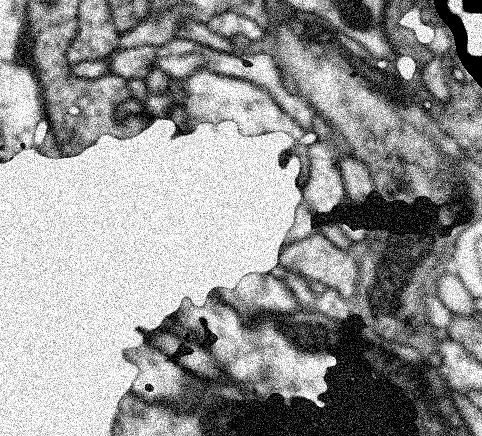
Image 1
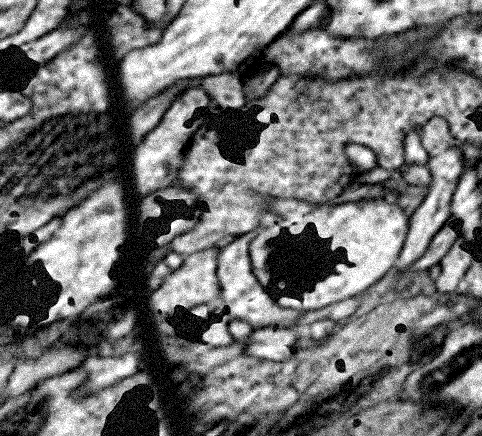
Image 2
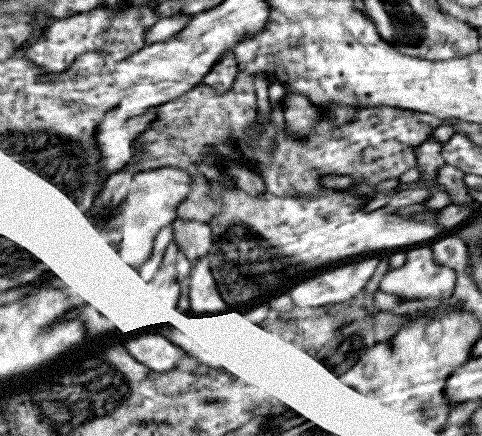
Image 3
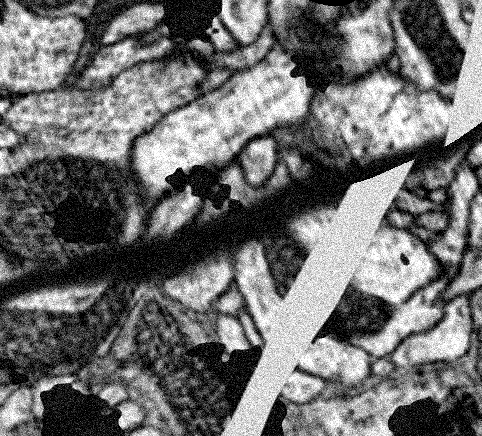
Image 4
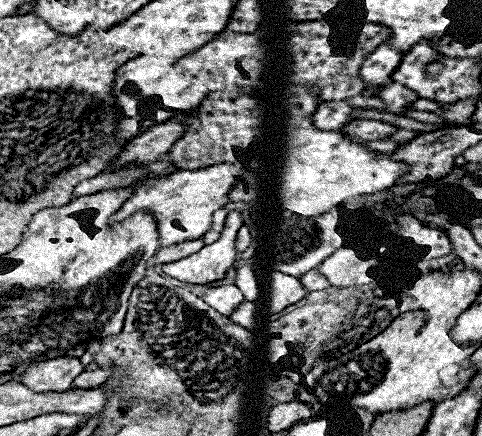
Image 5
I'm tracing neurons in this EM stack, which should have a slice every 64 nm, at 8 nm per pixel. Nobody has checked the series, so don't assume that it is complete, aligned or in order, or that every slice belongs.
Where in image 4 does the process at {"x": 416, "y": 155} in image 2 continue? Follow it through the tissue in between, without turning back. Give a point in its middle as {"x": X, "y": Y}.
{"x": 477, "y": 156}

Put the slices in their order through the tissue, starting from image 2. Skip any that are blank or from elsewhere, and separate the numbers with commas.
2, 1, 4, 3, 5

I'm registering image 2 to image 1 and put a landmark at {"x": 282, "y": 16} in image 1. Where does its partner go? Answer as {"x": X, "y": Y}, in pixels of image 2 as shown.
{"x": 446, "y": 317}

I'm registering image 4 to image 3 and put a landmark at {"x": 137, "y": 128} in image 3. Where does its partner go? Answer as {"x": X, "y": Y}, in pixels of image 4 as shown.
{"x": 172, "y": 223}

